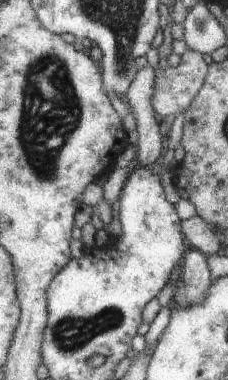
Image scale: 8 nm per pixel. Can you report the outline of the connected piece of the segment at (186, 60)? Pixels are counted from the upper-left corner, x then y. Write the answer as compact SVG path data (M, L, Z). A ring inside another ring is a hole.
M191 50L181 56L179 66L156 69L152 105L158 116L185 112L203 86L207 73L201 54Z

